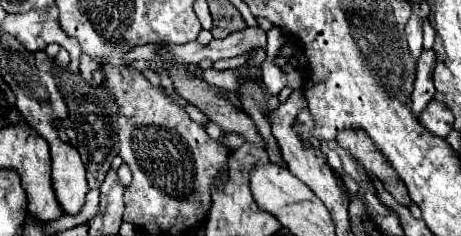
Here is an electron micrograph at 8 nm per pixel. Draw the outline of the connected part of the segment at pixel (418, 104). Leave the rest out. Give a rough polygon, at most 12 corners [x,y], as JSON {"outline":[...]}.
{"outline":[[431,49],[417,61],[411,97],[419,115],[435,95]]}

